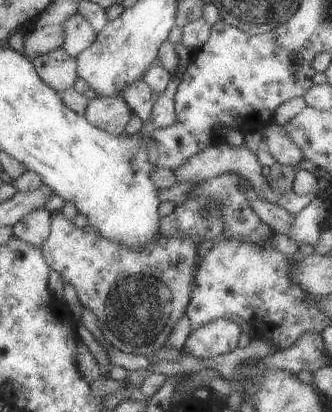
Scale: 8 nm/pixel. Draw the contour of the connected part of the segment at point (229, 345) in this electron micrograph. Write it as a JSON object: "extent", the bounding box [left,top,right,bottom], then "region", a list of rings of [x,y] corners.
{"extent":[184,318,245,359],"region":[[[233,318],[208,322],[195,328],[185,343],[184,351],[198,359],[211,359],[211,357],[232,352],[237,349],[241,333],[245,330],[245,325],[240,321],[233,321]]]}

